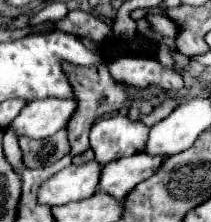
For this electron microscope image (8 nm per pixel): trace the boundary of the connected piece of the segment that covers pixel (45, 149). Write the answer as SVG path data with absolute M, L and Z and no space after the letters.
M64 130L56 132L54 136L46 138L46 140L32 140L28 136L22 136L20 148L24 152L24 166L26 168L50 166L70 152L70 144L68 144Z

